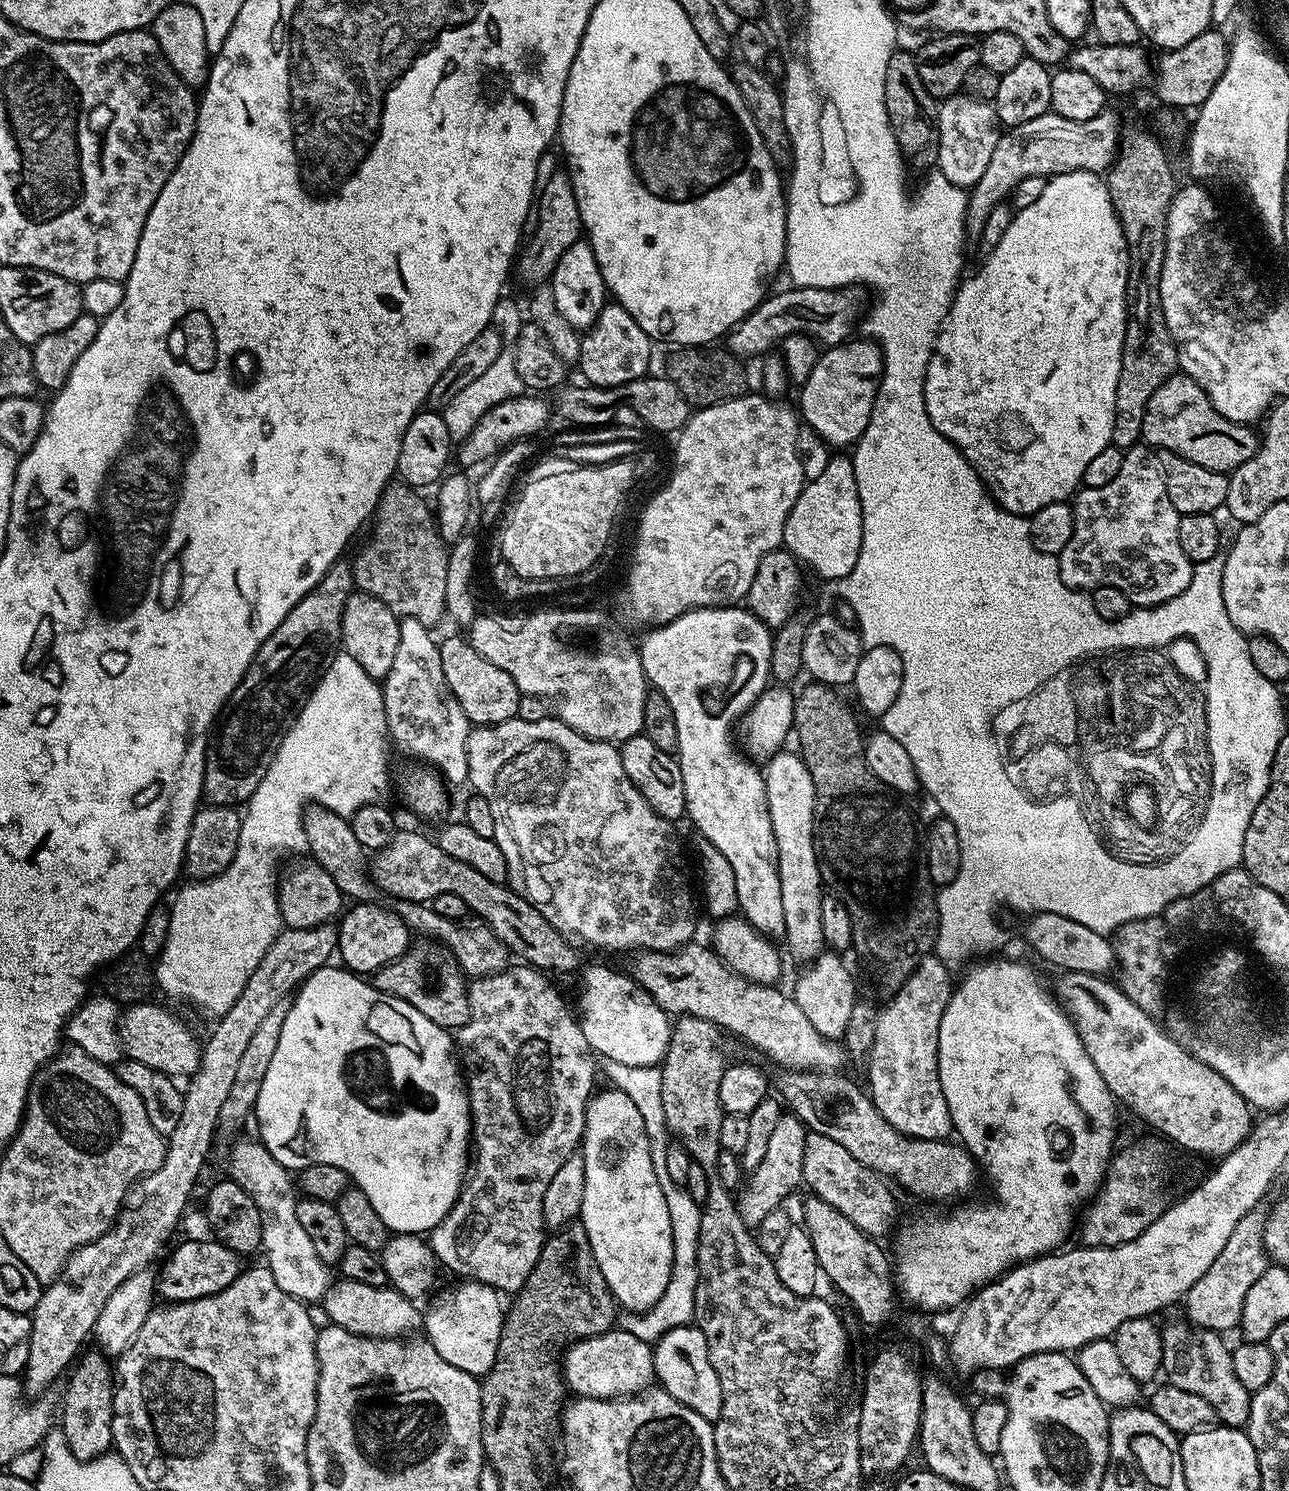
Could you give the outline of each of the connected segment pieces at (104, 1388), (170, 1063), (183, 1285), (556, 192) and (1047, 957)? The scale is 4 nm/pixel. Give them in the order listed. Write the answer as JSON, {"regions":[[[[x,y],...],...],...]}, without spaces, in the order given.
{"regions":[[[[93,1350],[93,1352],[88,1353],[85,1351],[75,1361],[71,1372],[72,1377],[68,1380],[68,1389],[64,1392],[64,1417],[61,1420],[59,1417],[58,1424],[66,1438],[66,1446],[70,1446],[70,1454],[74,1454],[74,1458],[96,1460],[113,1447],[114,1368],[109,1357],[99,1350]]],[[[152,1003],[130,1004],[121,1011],[119,1026],[124,1056],[173,1078],[191,1078],[200,1065],[201,1041],[196,1041],[195,1034],[174,1013]]],[[[215,1238],[208,1240],[188,1240],[180,1244],[172,1253],[167,1253],[168,1261],[158,1268],[156,1278],[157,1297],[161,1301],[181,1304],[187,1300],[206,1298],[210,1294],[218,1294],[218,1290],[226,1290],[230,1282],[234,1282],[241,1274],[241,1253],[230,1250]]],[[[567,171],[556,172],[548,181],[541,183],[538,195],[534,201],[534,224],[536,229],[527,237],[522,251],[518,256],[518,272],[524,284],[540,286],[551,277],[552,271],[558,266],[558,258],[574,246],[574,242],[581,239],[584,227],[582,218],[578,214],[578,198],[574,198],[574,186]]],[[[1037,912],[1029,915],[1027,920],[1024,936],[1028,939],[1029,946],[1046,963],[1053,964],[1056,970],[1104,976],[1116,968],[1116,950],[1113,941],[1105,933],[1090,930],[1090,926],[1082,926],[1082,922],[1062,918],[1060,914]]]]}

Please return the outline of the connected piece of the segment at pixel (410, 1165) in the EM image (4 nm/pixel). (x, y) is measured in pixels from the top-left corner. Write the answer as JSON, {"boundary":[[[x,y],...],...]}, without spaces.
{"boundary":[[[325,966],[314,970],[304,983],[297,987],[291,997],[288,1013],[282,1022],[282,1032],[278,1034],[278,1046],[274,1049],[274,1058],[270,1058],[270,1066],[266,1070],[266,1078],[262,1078],[262,1090],[258,1090],[258,1098],[254,1109],[254,1121],[260,1127],[259,1143],[277,1160],[283,1168],[302,1170],[306,1166],[321,1164],[322,1166],[338,1166],[355,1187],[370,1198],[370,1206],[374,1206],[374,1214],[382,1218],[392,1234],[428,1234],[446,1218],[446,1214],[454,1206],[464,1186],[466,1173],[470,1167],[470,1141],[472,1138],[472,1111],[468,1105],[466,1081],[454,1051],[454,1036],[451,1031],[426,1018],[426,1014],[414,1010],[410,1002],[402,1002],[402,998],[394,998],[390,994],[373,988],[363,975],[350,972],[343,966]]]}

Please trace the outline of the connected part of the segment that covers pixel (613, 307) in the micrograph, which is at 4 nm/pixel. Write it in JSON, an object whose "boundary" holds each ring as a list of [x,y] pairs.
{"boundary":[[[605,303],[592,327],[583,333],[580,350],[581,357],[578,369],[585,376],[587,383],[593,388],[613,388],[626,382],[640,380],[649,375],[648,363],[652,360],[654,341],[651,336],[630,318],[630,314],[621,304]]]}

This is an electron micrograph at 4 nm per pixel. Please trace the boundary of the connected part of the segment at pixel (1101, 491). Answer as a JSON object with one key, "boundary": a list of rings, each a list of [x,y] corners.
{"boundary":[[[1141,442],[1127,449],[1122,458],[1122,470],[1118,470],[1117,476],[1106,482],[1106,486],[1081,487],[1074,497],[1072,513],[1074,534],[1070,534],[1070,542],[1066,542],[1058,557],[1060,577],[1066,586],[1081,590],[1114,586],[1122,590],[1135,607],[1154,608],[1182,594],[1182,590],[1192,584],[1194,565],[1190,558],[1186,558],[1182,542],[1178,542],[1181,515],[1178,510],[1174,510],[1170,494],[1166,494],[1162,462],[1158,462],[1156,452],[1149,445]]]}

